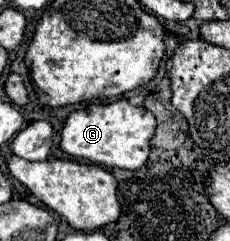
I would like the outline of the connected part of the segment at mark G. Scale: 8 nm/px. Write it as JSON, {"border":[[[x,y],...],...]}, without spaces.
{"border":[[[124,98],[108,104],[90,104],[68,114],[60,134],[60,148],[74,158],[84,158],[108,168],[138,170],[148,160],[150,138],[154,130],[156,118],[152,112],[142,106],[132,106]]]}

